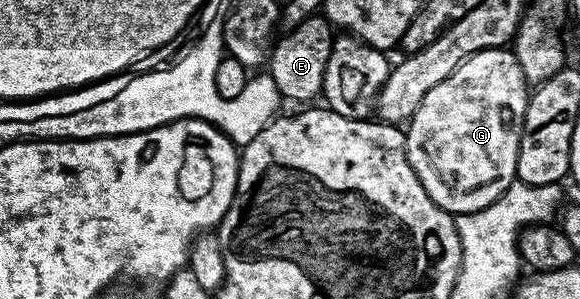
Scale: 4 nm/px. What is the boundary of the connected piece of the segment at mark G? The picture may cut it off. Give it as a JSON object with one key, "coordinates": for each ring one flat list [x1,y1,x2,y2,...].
{"coordinates":[[506,47,485,49,472,55,444,83,436,83,424,95,420,107,405,126,406,154,416,179,424,183,424,191,444,212,457,215,475,213,492,203,518,175,518,152,522,138,522,124,526,118,528,82,516,55]]}

